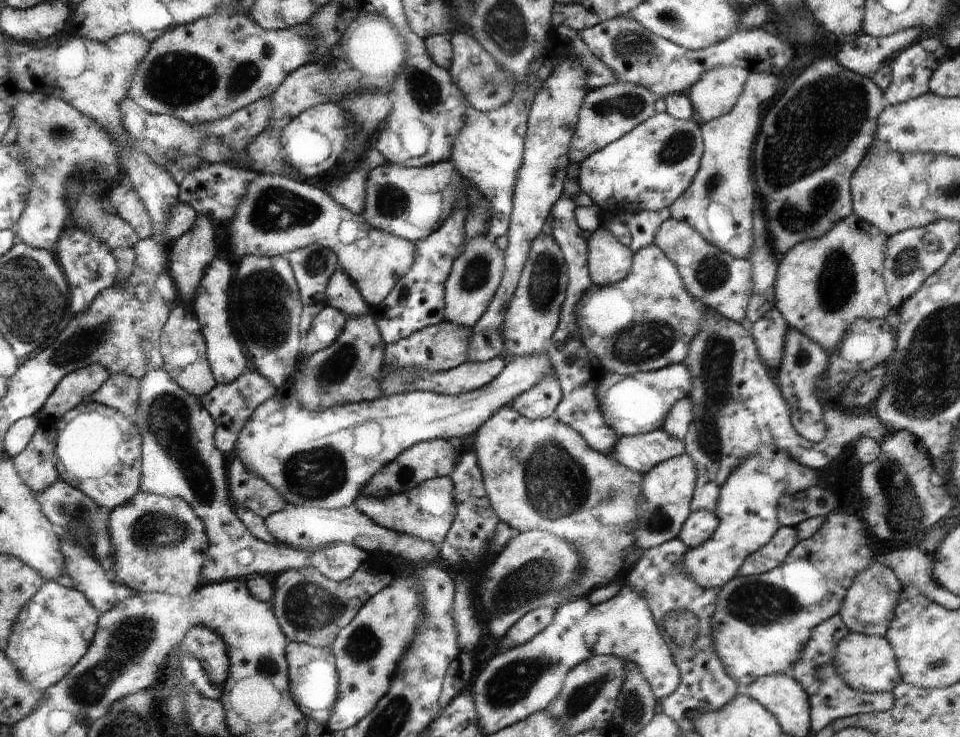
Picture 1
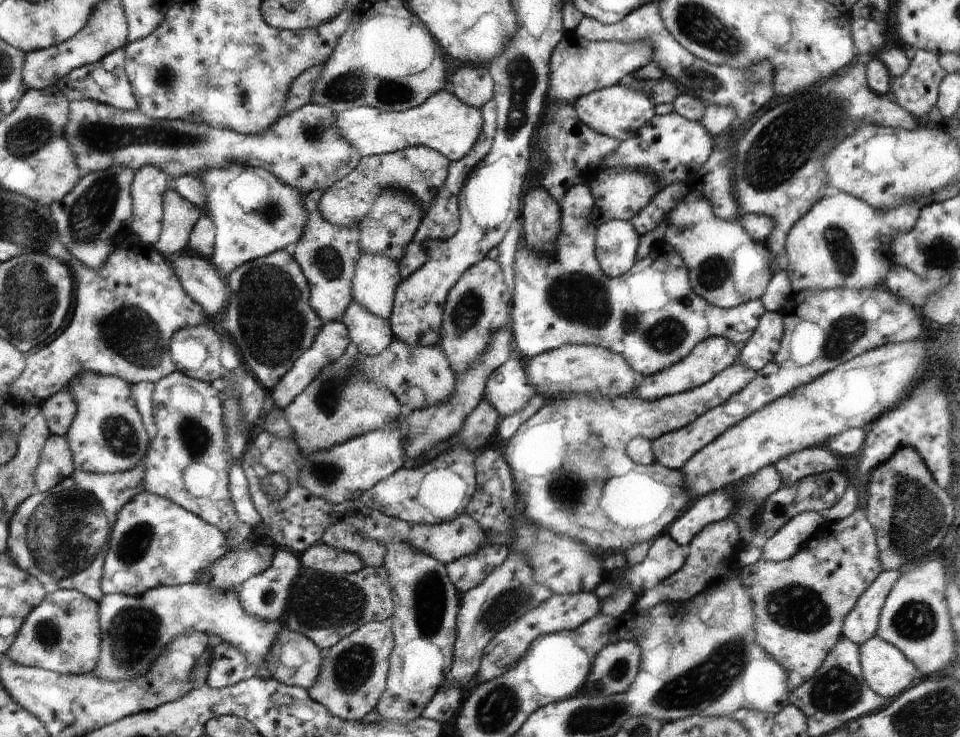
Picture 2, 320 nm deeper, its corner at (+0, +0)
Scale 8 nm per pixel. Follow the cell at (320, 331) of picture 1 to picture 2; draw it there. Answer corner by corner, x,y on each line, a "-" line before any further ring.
340,320
325,323
324,334
316,338
316,346
312,346
312,350
308,350
308,354
304,354
304,358
296,362
296,370
292,370
292,374
283,378
280,386
276,386
269,393
269,402
283,410
298,394
303,393
304,388
315,381
332,361
343,357
351,344
346,324

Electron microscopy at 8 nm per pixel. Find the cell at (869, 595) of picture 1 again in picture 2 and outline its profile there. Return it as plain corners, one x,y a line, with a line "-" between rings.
883,570
875,583
856,602
855,609
844,618
843,637
860,647
878,633
878,619
883,606
899,581
902,570

